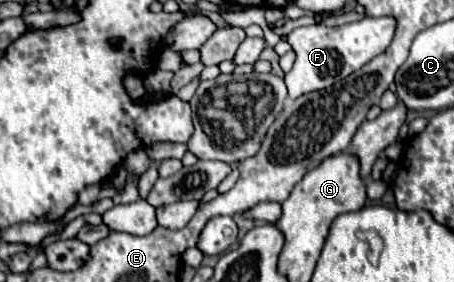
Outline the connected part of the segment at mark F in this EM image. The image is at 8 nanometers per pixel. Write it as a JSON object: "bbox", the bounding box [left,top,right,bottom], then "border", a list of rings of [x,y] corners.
{"bbox":[285,16,397,98],"border":[[[367,16],[359,22],[351,22],[337,28],[329,28],[323,24],[295,28],[287,38],[297,54],[293,70],[285,74],[289,96],[299,98],[301,94],[329,88],[333,84],[333,76],[337,80],[347,78],[349,74],[359,70],[363,64],[371,62],[375,56],[385,52],[385,48],[391,44],[391,38],[395,34],[395,26],[397,22],[391,16],[379,16],[379,18]]]}

